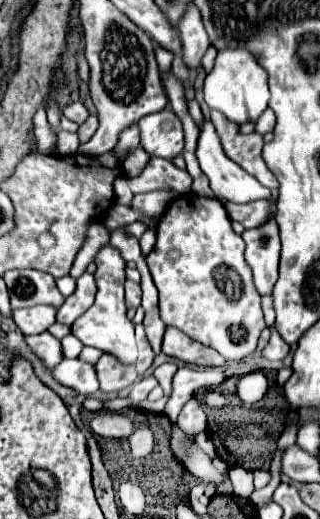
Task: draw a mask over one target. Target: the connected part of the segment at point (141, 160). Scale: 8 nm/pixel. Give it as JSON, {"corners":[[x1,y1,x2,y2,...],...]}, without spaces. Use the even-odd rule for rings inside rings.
{"corners":[[143,148,137,149,123,163,123,171,130,178,138,176,147,165,150,157]]}

